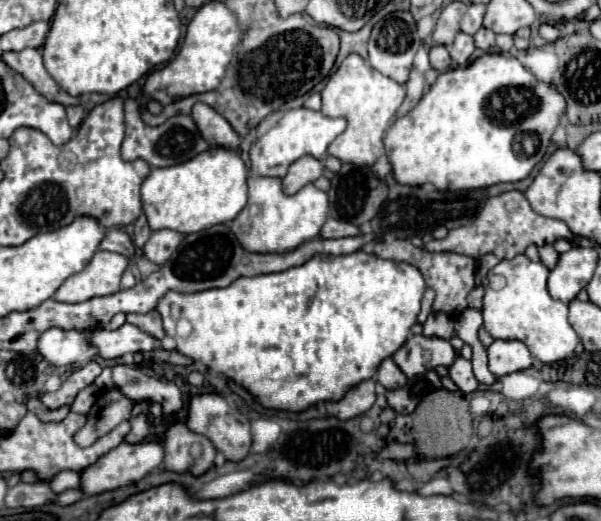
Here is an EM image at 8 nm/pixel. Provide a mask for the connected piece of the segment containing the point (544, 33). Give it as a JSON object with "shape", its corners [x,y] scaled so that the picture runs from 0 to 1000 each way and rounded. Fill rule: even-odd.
{"shape":[[[905,42],[905,46],[899,46],[895,65],[899,65],[908,81],[922,81],[922,77],[932,69],[932,50],[928,50],[928,46],[912,46],[912,42]]]}

